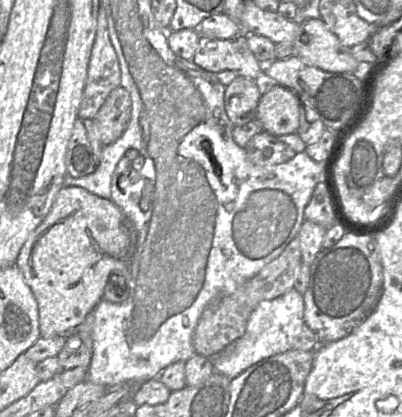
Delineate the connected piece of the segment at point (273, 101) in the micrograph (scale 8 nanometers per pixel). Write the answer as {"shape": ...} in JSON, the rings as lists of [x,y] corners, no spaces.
{"shape":[[[270,82],[260,97],[255,119],[273,136],[295,133],[299,127],[300,100],[289,88]]]}

